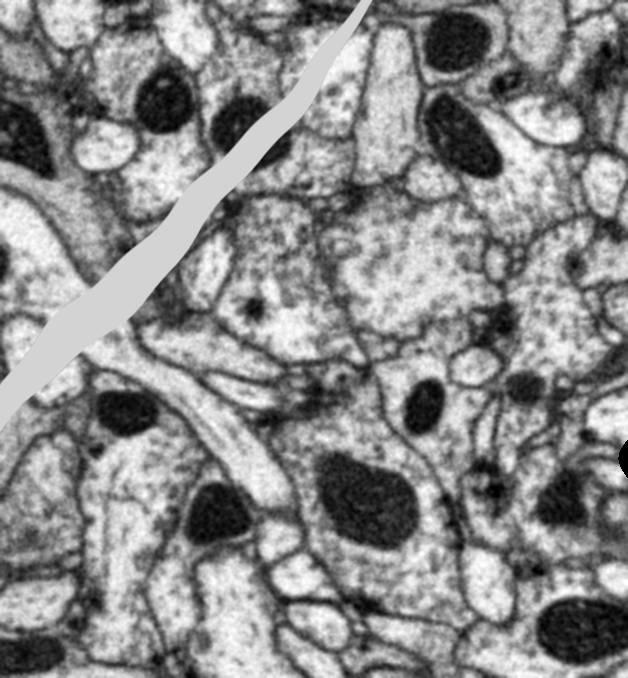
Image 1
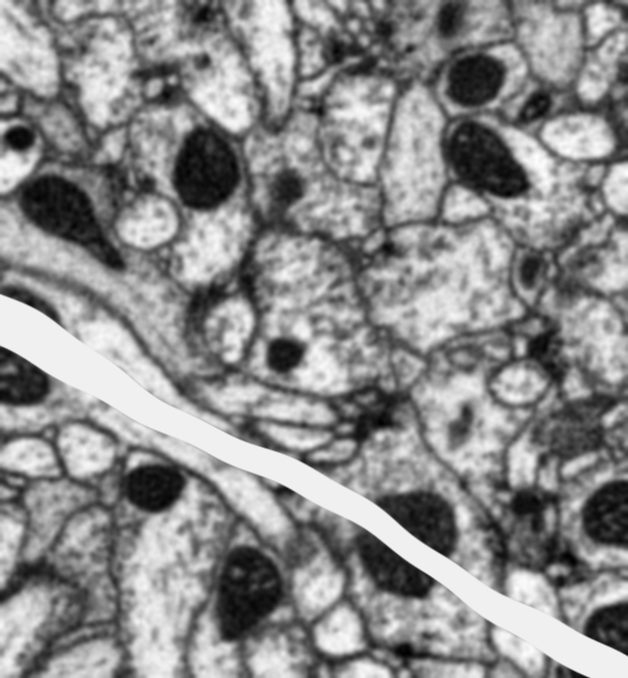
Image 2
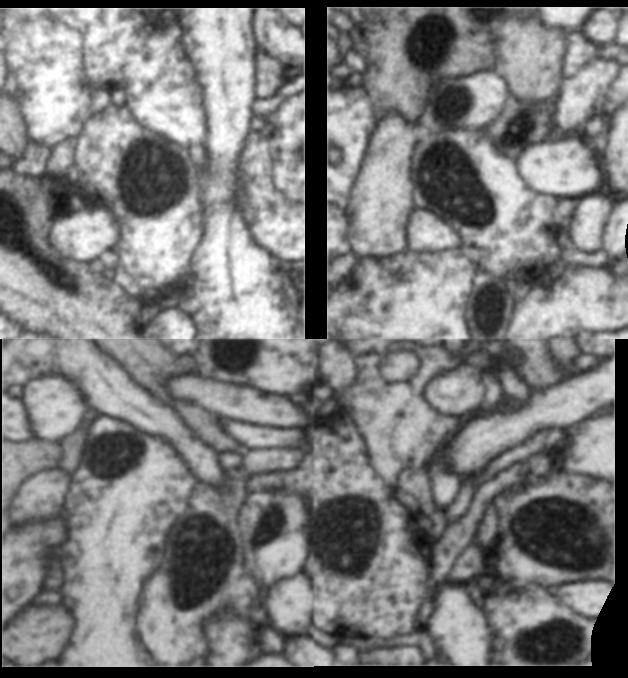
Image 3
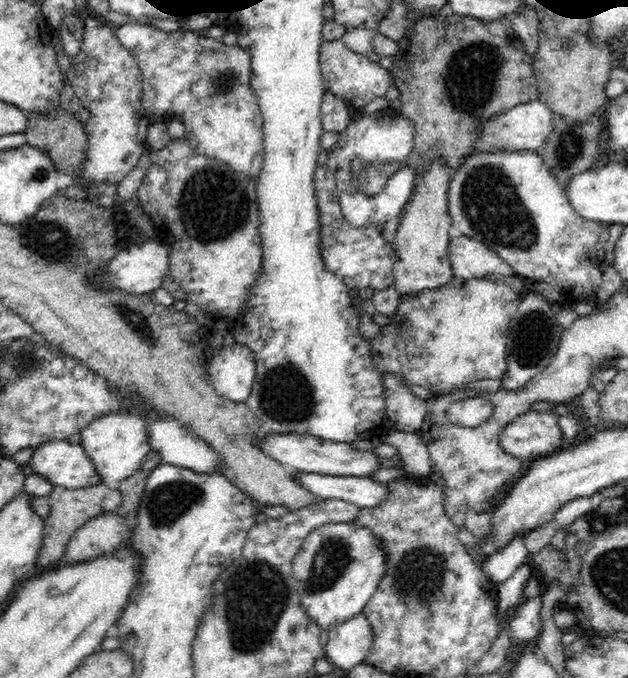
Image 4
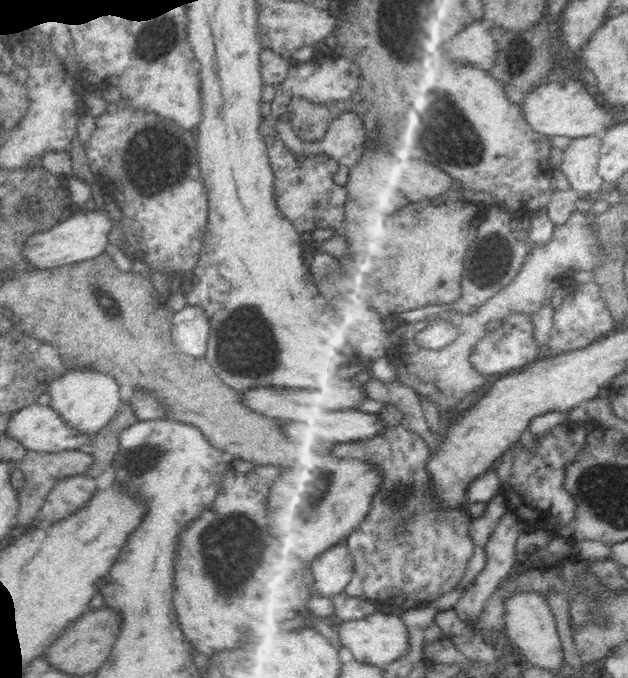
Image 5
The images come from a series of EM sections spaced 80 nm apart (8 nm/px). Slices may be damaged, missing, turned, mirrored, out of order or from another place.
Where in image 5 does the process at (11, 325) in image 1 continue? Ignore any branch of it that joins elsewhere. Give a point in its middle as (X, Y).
(88, 401)

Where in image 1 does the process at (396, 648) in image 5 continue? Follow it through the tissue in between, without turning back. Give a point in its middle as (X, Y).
(322, 623)

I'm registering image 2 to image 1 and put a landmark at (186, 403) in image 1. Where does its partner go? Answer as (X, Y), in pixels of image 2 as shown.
(210, 475)

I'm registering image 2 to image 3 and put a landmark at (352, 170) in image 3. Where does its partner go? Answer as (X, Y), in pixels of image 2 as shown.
(382, 147)

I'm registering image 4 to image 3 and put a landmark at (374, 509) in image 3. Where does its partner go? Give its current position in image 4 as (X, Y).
(444, 559)

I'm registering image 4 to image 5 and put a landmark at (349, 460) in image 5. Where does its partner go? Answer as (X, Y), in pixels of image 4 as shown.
(377, 526)

